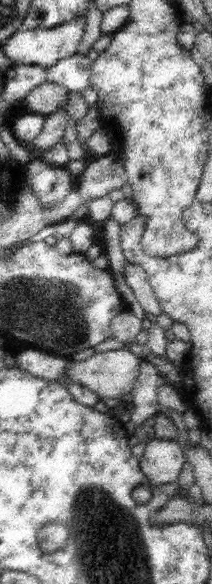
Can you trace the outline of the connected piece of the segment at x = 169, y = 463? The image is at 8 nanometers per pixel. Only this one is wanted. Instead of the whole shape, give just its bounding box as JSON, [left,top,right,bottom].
[140,439,187,489]

